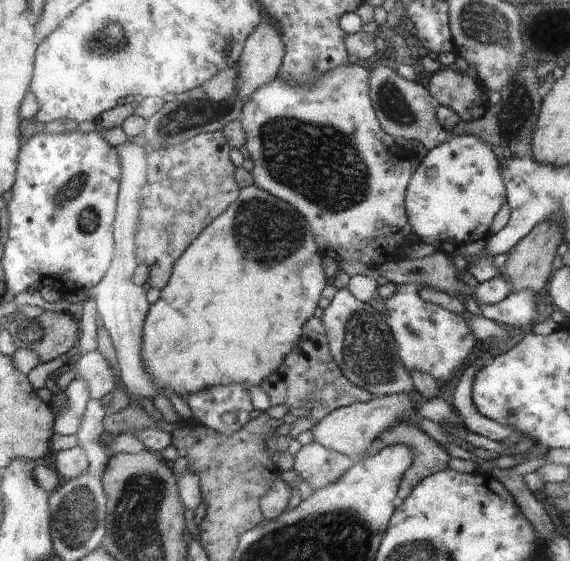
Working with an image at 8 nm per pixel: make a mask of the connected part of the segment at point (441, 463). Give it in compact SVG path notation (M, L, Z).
M398 423L391 431L384 431L372 445L368 454L376 454L384 447L400 443L406 445L414 453L414 462L407 468L400 483L398 501L402 502L410 496L420 482L437 473L438 470L448 469L450 456L434 442L421 428L408 423Z

